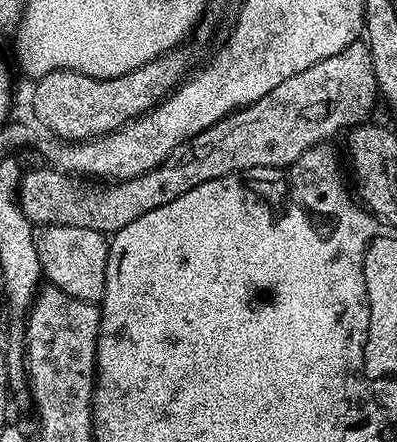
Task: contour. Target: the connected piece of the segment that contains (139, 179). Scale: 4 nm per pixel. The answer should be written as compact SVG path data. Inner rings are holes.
M365 41L353 42L344 52L336 52L336 56L328 56L328 60L320 60L312 64L312 68L304 68L304 72L296 72L296 76L288 76L284 84L276 84L268 96L256 100L251 106L243 106L235 110L227 118L220 119L212 128L200 132L190 139L188 145L176 148L155 170L144 172L140 176L130 178L126 182L113 184L95 184L78 176L61 174L53 168L46 170L27 169L18 185L18 203L24 216L38 228L47 226L79 226L93 228L101 234L112 236L124 224L132 224L136 216L144 216L144 212L152 212L152 208L160 208L160 204L169 204L184 196L192 188L204 184L208 180L223 178L229 174L239 174L241 170L260 168L289 168L304 153L314 146L325 143L337 130L349 131L363 125L366 118L374 110L374 101L379 101L378 81L372 68L372 56Z

